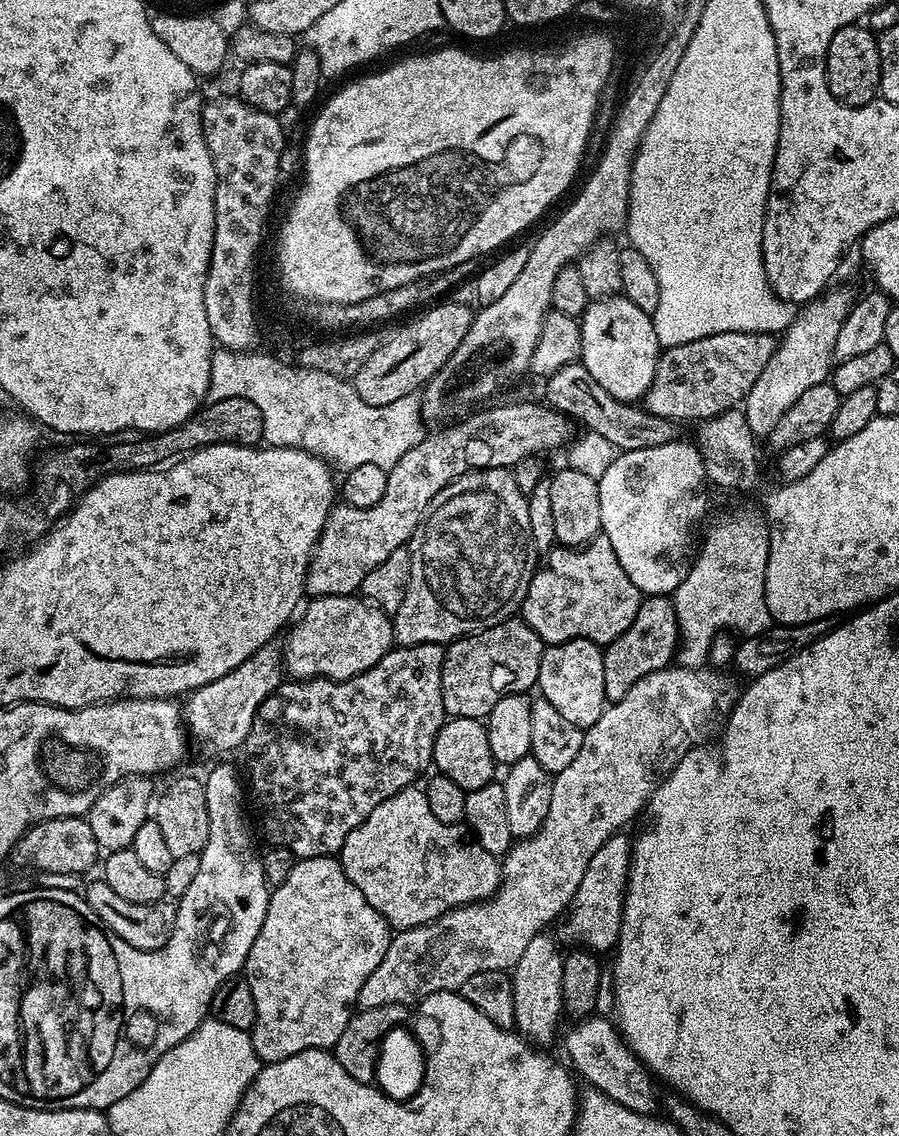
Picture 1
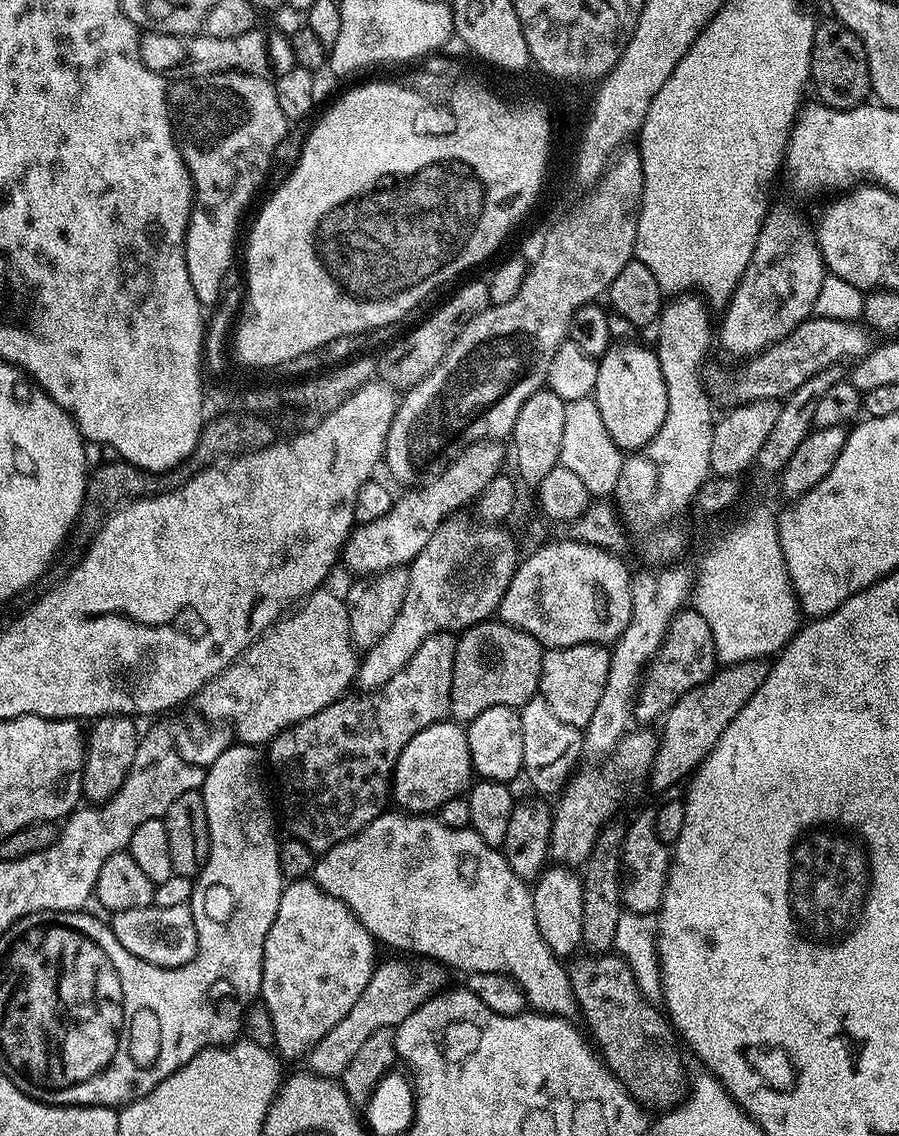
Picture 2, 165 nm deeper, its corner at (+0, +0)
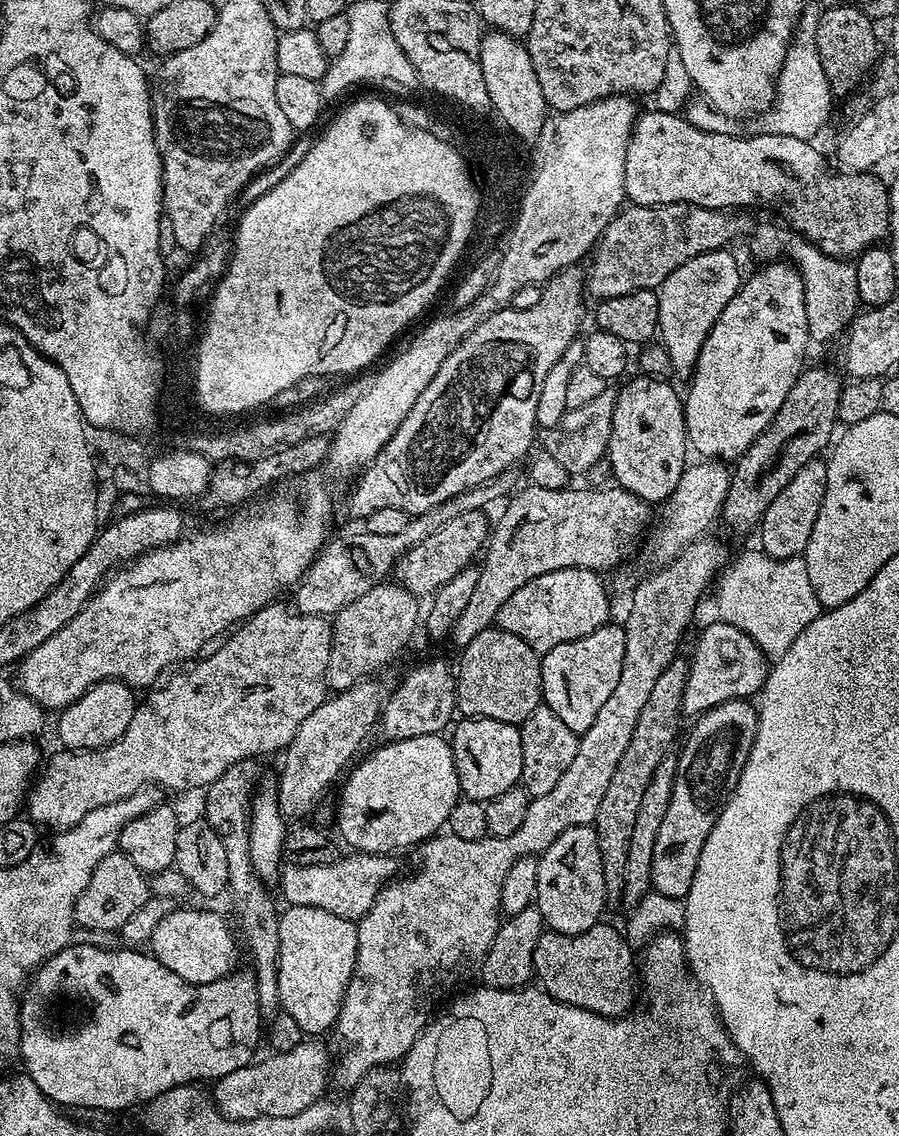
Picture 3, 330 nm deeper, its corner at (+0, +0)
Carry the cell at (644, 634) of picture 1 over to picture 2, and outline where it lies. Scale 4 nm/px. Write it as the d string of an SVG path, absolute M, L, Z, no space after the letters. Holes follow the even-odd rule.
M688 606L680 611L668 624L668 633L664 639L664 645L653 656L652 660L644 669L639 689L636 693L636 702L632 706L632 715L635 723L640 726L652 726L657 719L659 721L668 715L668 711L675 706L687 691L692 690L700 683L707 683L718 671L716 659L716 647L714 646L714 634L710 634L710 626L706 626L706 618L698 614L695 608Z

